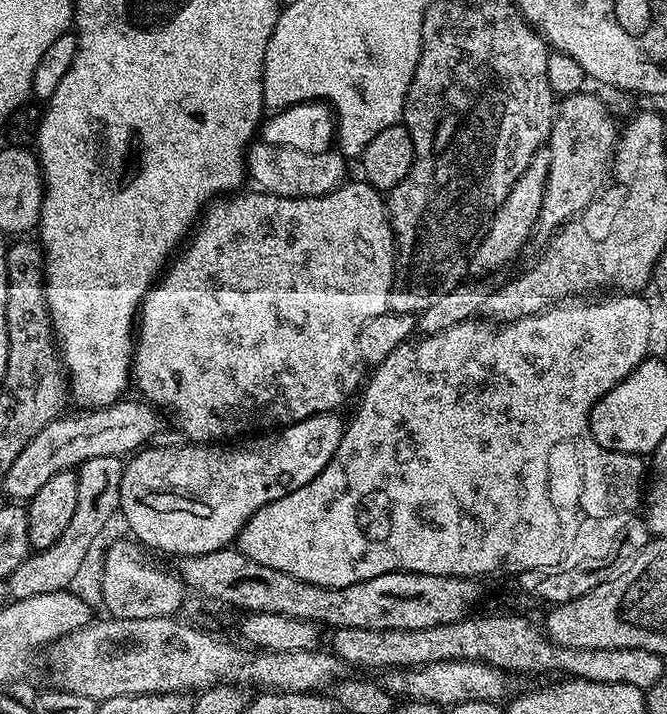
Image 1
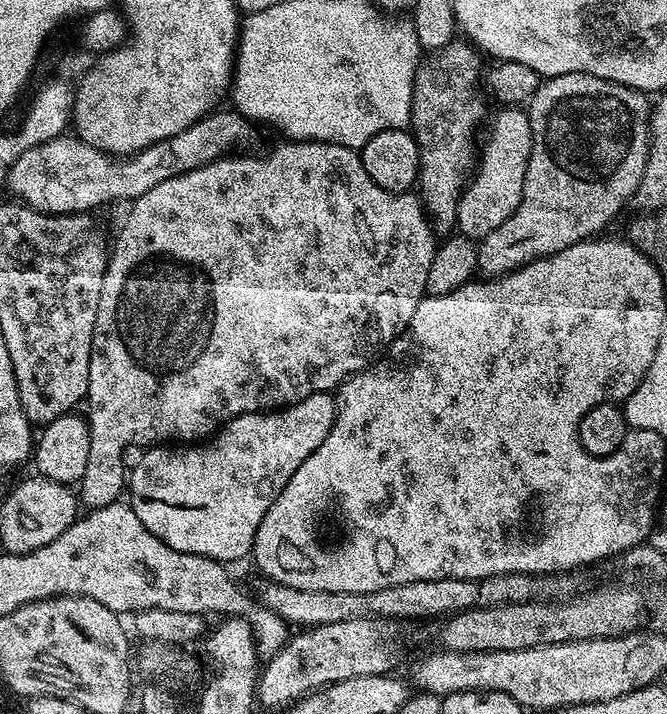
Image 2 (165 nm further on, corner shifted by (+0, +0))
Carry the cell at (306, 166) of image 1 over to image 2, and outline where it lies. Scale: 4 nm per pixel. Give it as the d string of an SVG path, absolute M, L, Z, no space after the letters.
M239 110L220 111L209 112L194 126L182 130L182 134L174 134L146 150L123 158L110 156L75 134L42 142L26 150L26 154L10 166L7 191L12 191L19 203L28 204L34 210L51 216L88 214L93 211L91 208L100 208L115 200L131 202L154 190L154 186L170 178L178 178L178 174L198 170L198 166L206 166L237 150L251 149L248 147L252 144L253 121L246 119Z

